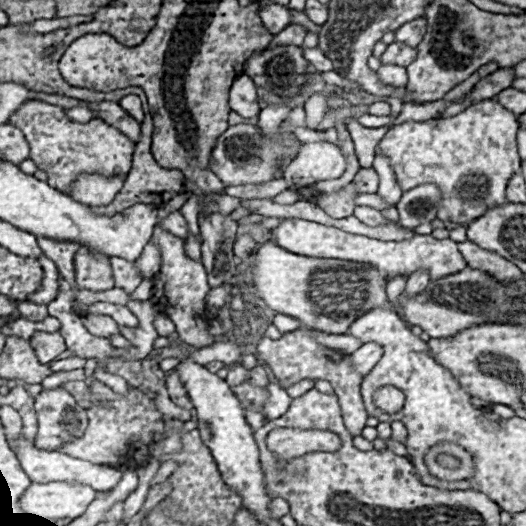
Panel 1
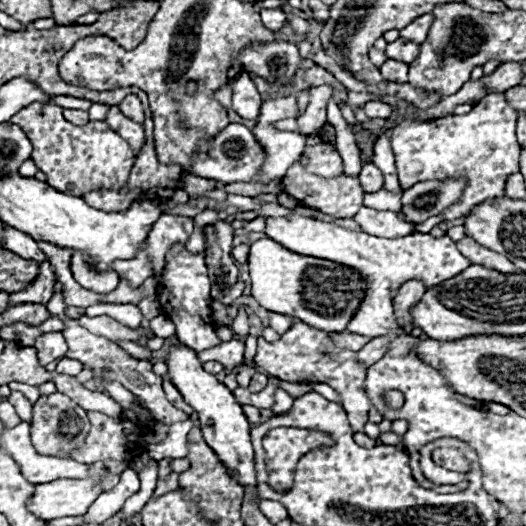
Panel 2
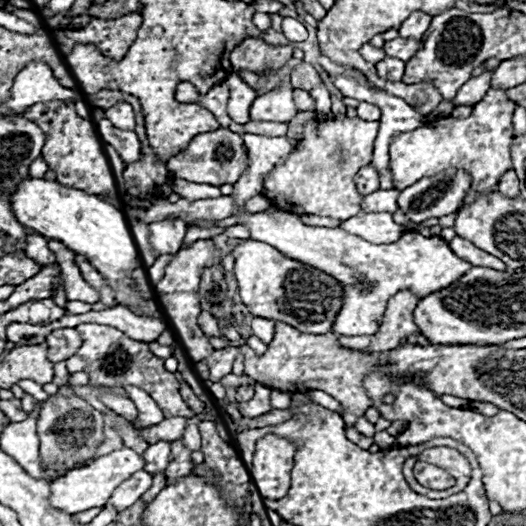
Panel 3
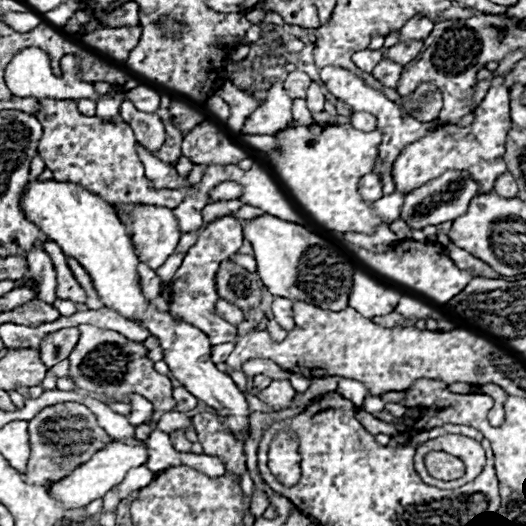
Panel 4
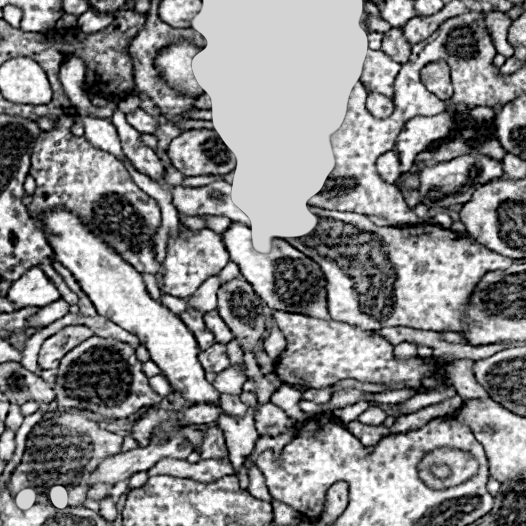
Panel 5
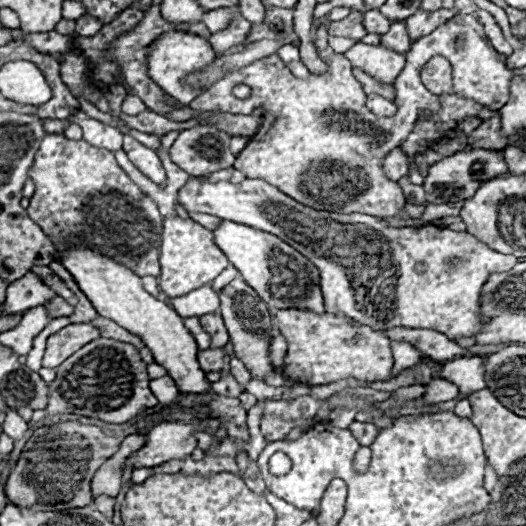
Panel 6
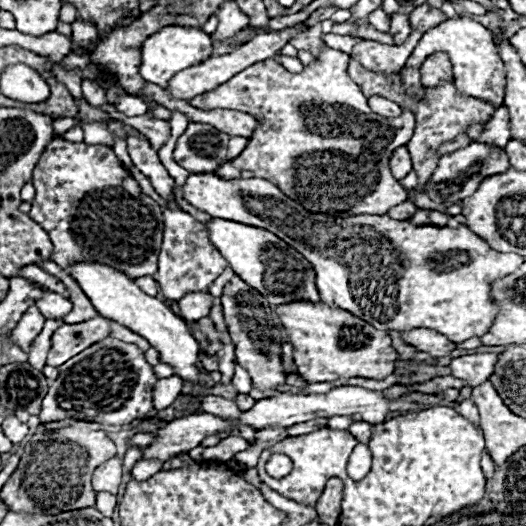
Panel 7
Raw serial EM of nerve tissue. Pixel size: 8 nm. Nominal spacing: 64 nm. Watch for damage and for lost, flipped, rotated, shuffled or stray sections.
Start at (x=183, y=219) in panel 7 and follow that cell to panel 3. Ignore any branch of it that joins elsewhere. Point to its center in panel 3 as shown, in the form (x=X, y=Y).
(x=174, y=306)

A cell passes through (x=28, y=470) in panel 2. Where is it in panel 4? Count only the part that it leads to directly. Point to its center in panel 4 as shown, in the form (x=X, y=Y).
(x=12, y=441)

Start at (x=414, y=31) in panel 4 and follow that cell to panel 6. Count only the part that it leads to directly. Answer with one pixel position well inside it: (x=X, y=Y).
(x=432, y=0)

